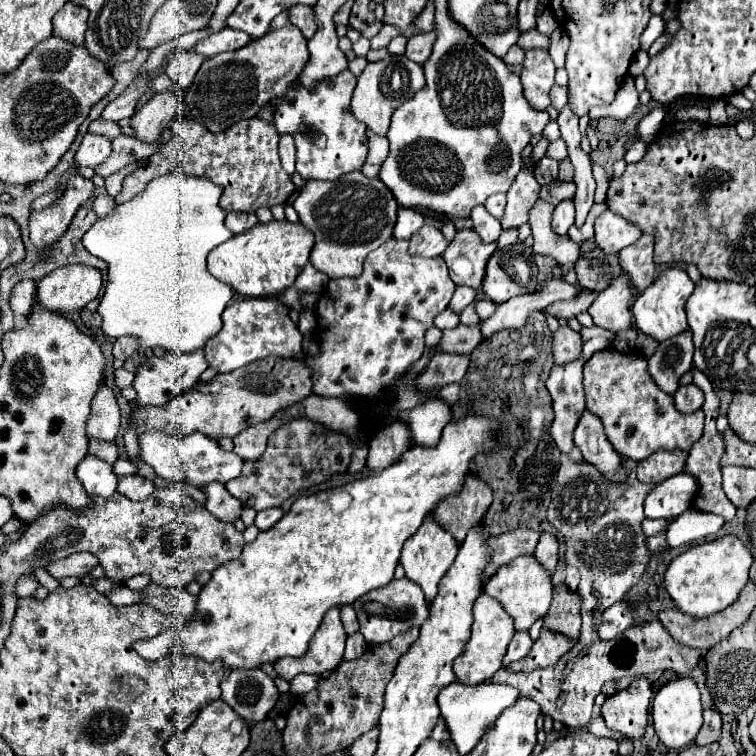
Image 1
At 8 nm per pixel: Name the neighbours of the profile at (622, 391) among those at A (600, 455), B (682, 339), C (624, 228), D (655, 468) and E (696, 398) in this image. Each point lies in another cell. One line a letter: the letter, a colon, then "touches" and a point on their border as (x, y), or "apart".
A: touches (604, 432)
B: touches (655, 381)
C: apart
D: touches (664, 449)
E: touches (680, 410)

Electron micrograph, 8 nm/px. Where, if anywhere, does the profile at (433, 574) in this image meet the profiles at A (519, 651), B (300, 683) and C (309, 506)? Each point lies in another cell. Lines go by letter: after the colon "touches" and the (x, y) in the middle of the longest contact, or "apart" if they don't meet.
A: apart
B: apart
C: touches (411, 536)

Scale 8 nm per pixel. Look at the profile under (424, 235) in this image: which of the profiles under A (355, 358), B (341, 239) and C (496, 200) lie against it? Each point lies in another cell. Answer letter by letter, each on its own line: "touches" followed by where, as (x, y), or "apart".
A: touches (419, 255)
B: apart
C: apart

